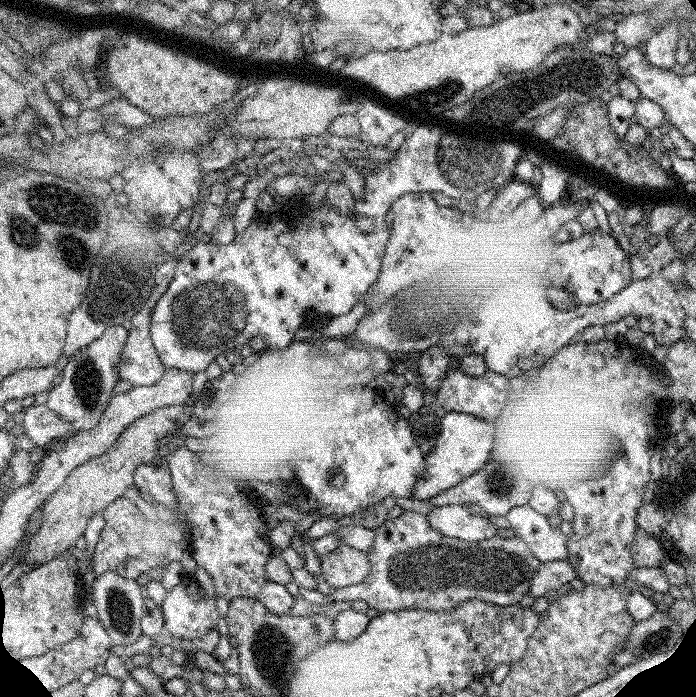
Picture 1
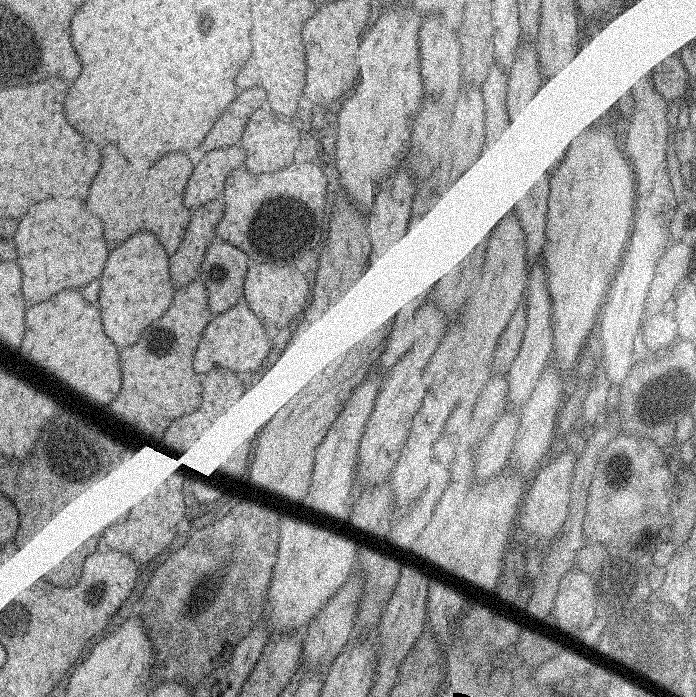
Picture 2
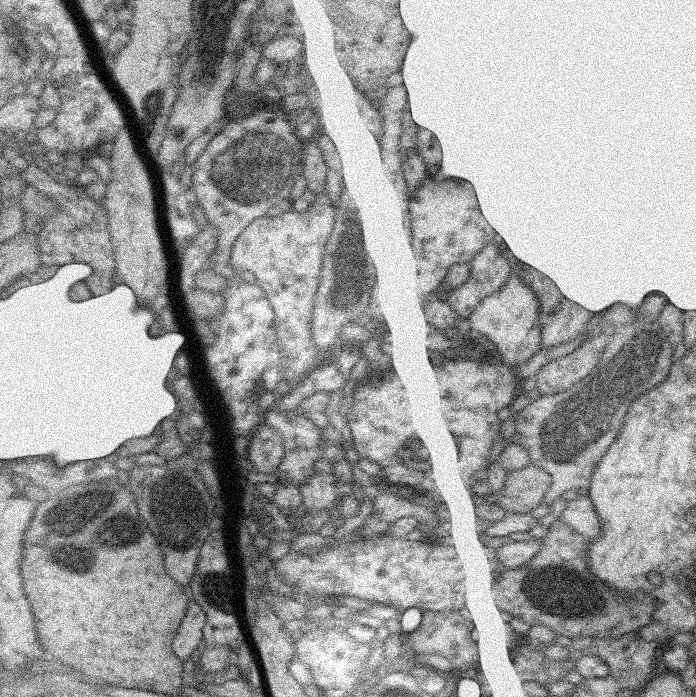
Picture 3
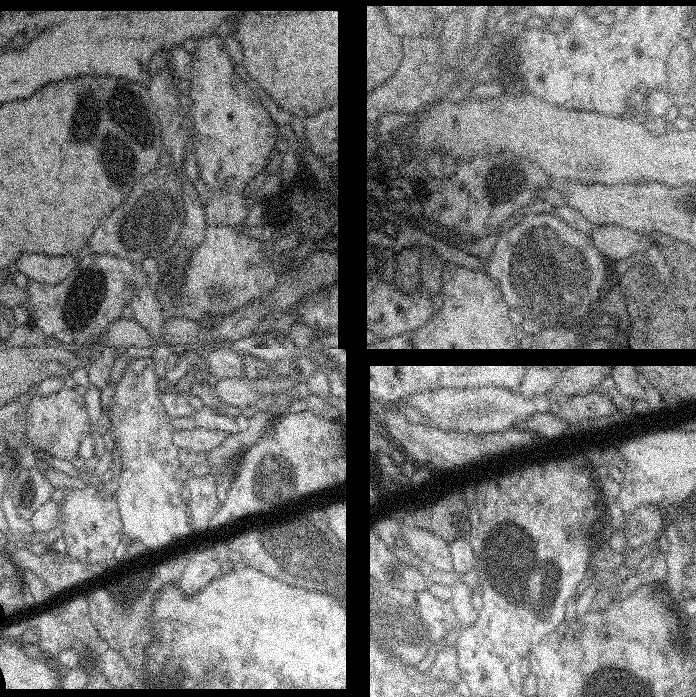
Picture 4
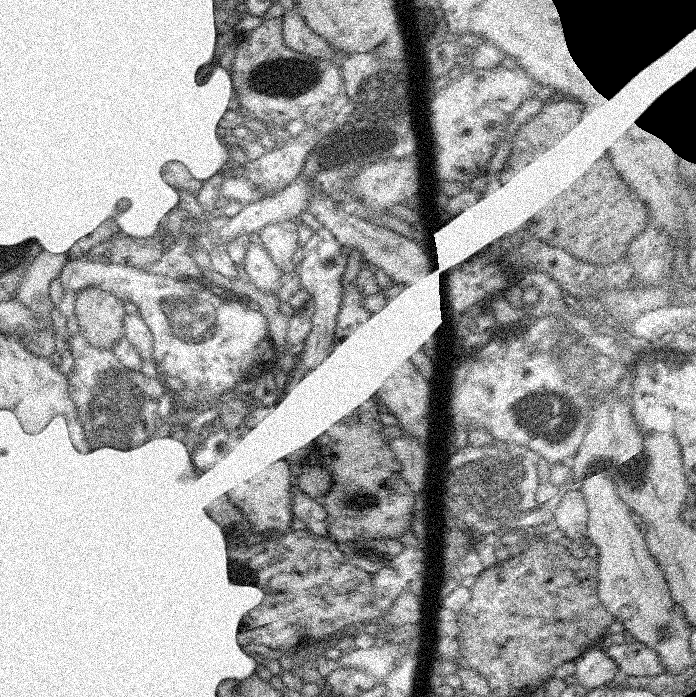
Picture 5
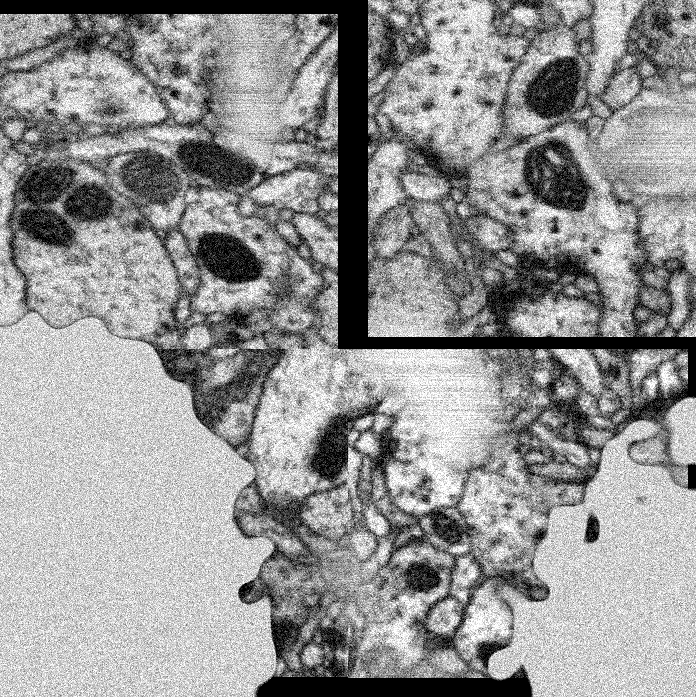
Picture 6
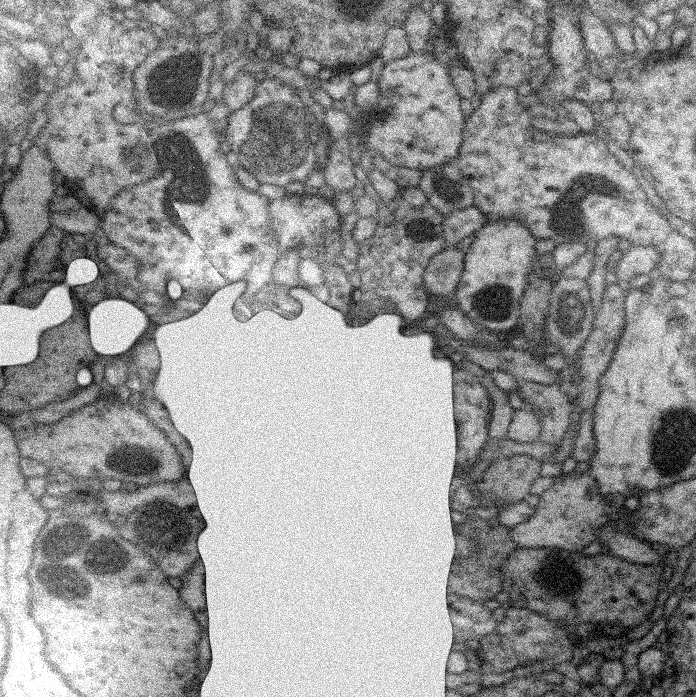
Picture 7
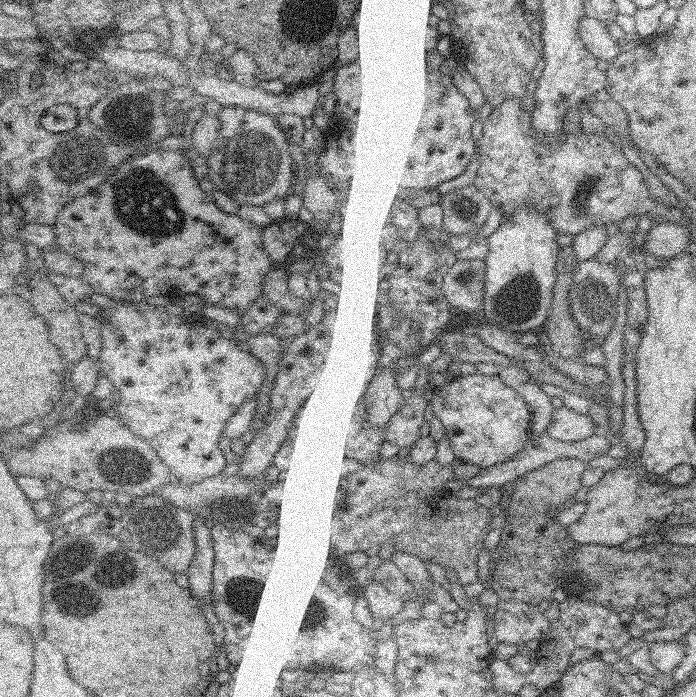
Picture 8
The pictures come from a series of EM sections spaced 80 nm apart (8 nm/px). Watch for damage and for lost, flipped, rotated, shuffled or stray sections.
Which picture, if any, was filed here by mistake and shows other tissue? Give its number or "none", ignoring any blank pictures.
2

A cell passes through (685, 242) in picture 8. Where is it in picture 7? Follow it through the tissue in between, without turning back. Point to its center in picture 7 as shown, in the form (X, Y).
(639, 260)

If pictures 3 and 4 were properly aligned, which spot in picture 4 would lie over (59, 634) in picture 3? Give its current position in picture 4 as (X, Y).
(10, 124)

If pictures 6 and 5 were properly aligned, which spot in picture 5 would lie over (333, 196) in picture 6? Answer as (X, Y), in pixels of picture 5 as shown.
(231, 190)

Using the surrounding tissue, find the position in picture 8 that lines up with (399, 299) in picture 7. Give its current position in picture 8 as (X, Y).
(421, 314)

